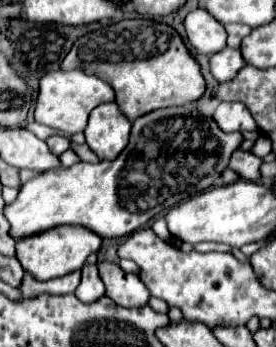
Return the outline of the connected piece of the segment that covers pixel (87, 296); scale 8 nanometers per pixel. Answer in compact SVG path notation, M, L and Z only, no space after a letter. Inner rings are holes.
M85 266L83 268L83 278L81 278L81 284L79 288L75 290L75 296L85 302L85 304L91 304L95 300L99 300L101 296L105 294L105 286L99 278L99 272L97 272L97 266Z

